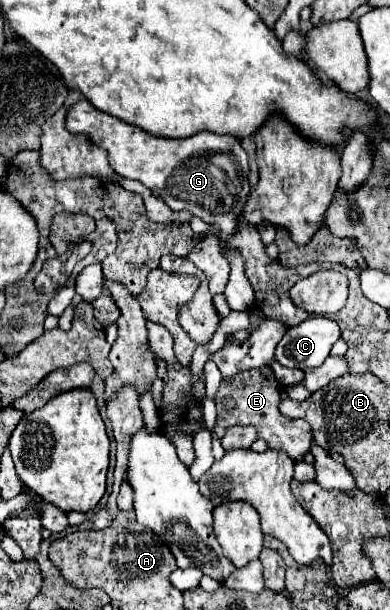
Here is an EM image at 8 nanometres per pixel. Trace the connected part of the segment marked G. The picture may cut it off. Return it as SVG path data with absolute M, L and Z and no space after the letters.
M81 99L77 105L71 107L67 115L67 129L73 133L85 133L95 145L107 149L109 165L117 175L141 181L173 211L187 209L191 215L197 215L205 223L219 225L219 243L223 245L223 255L231 265L229 283L223 295L233 311L247 311L255 307L255 291L245 275L241 251L229 245L229 239L235 235L237 217L247 203L247 195L251 191L247 177L249 157L237 137L217 135L211 131L201 131L185 139L155 137L135 125L129 125L113 115L99 111L87 99Z

